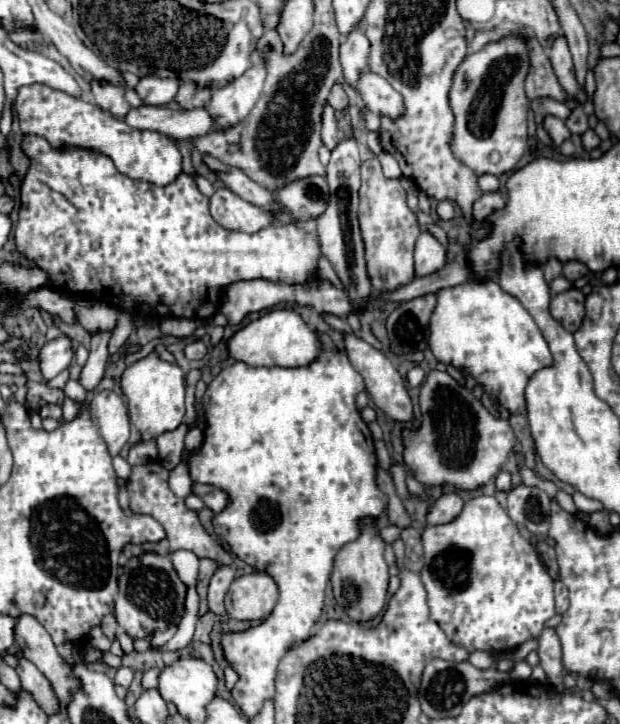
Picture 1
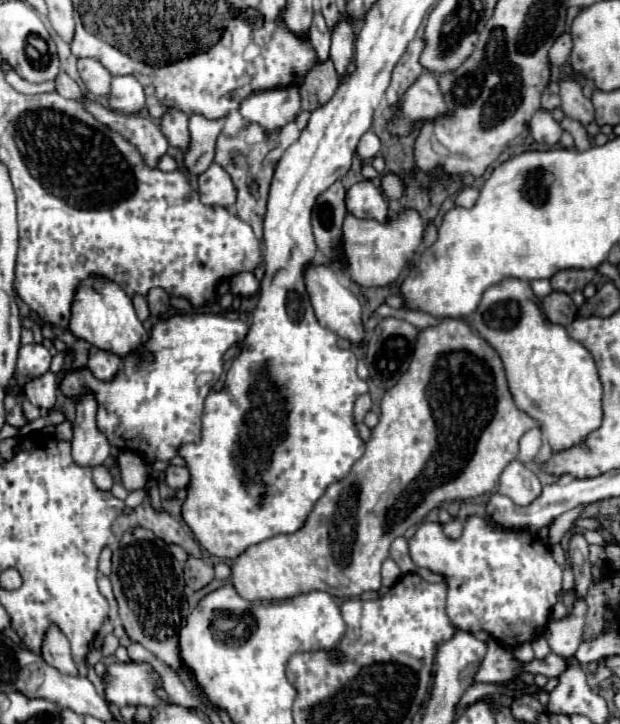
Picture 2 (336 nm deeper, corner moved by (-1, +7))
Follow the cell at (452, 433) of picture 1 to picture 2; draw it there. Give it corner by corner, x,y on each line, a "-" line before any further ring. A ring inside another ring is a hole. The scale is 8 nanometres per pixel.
446,319
446,321
442,321
436,327
428,327
428,329
420,331
418,345
414,349
414,361
410,363
410,369
400,377
400,381
392,389
388,389
384,393
380,409
382,409
380,423
372,429
372,439
366,443
364,457
354,463
354,469
342,481
338,481
338,483
334,483
334,485
328,487
328,491
322,495
322,499
318,501
318,505
314,507
314,511
310,513
310,517
306,519
306,525
298,533
278,535
278,537
266,539
266,541
262,541
258,545
252,545
250,549
246,549
234,561
230,581
232,581
234,589
238,591
238,595
242,599
248,599
248,601
264,601
264,599
266,601
280,601
280,599
290,599
290,597
294,597
298,593
304,593
304,591
314,591
314,589
326,591
326,593
330,593
334,597
340,595
342,599
350,599
350,597
360,597
366,591
378,591
382,587
380,567
382,567
382,561
388,557
390,543
396,537
404,535
404,531
408,527
412,527
414,523
420,523
428,511
432,511
434,507
438,507
446,499
464,501
464,499
480,497
480,495
492,491
496,487
496,483
498,483
500,473
506,469
506,465
512,459
518,457
520,437
536,425
536,421
532,417
528,417
524,411
520,411
514,405
512,395
510,395
508,385
506,385
506,377
504,377
504,369
502,369
502,361
500,361
498,353
484,339
480,339
462,319

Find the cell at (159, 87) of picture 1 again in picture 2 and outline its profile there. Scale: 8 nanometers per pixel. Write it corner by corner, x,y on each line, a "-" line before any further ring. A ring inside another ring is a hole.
114,77
112,79
112,91
110,91
110,107
114,111
122,113
140,113
146,105
146,95
144,95
144,85
132,77

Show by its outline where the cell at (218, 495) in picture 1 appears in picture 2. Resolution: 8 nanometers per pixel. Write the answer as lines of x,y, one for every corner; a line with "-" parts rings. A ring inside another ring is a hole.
170,465
166,469
166,483
172,489
186,489
190,485
190,473
186,467
174,467

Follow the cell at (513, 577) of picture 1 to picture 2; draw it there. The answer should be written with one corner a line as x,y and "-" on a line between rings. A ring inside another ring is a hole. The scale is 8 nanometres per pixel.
470,515
464,521
464,531
458,539
446,537
440,523
424,521
410,539
410,557
418,567
426,567
444,577
448,589
446,613
458,629
470,633
486,631
506,647
518,647
540,635
562,589
562,567
552,559
548,545
540,537
528,531
516,533
490,527
490,521
484,515

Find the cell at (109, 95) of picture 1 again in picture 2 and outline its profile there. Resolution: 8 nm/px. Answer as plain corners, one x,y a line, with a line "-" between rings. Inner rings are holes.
78,59
78,71
80,71
80,77
82,77
86,89
92,95
98,97
98,95
110,93
112,75
102,63
98,63
96,59

